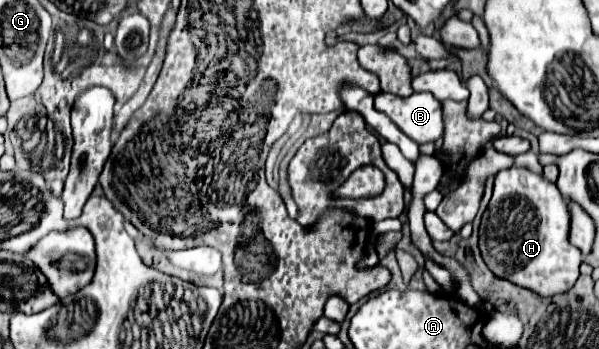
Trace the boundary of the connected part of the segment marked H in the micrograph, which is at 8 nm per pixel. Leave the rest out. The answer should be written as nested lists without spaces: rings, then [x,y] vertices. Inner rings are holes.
[[[526,167],[502,169],[480,225],[480,251],[494,275],[530,287],[538,295],[556,295],[574,287],[582,253],[570,243],[570,209],[558,187]]]

